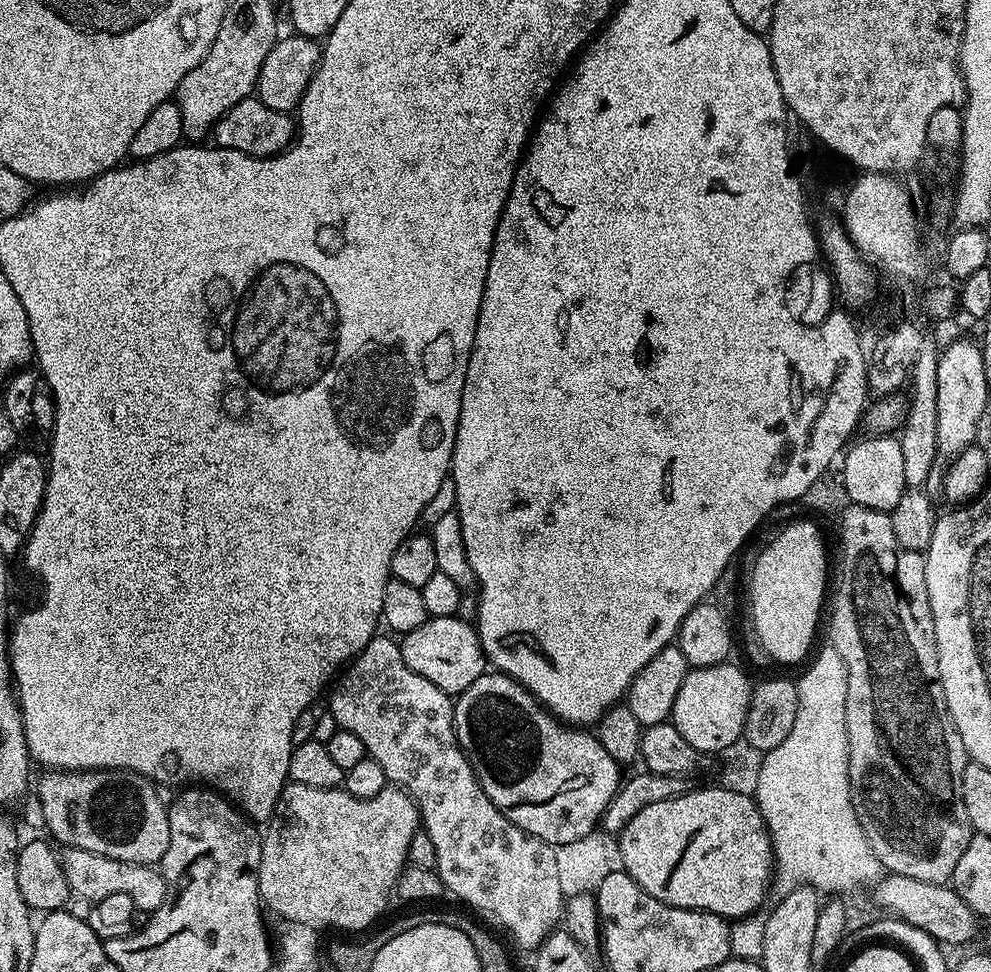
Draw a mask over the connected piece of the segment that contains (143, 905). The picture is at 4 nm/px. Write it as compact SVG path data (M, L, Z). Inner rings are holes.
M71 846L65 847L63 851L59 853L58 859L61 870L66 874L68 887L75 895L77 892L82 899L88 900L87 902L107 898L110 894L126 894L129 898L134 898L134 906L137 910L144 914L151 914L158 911L169 899L168 883L151 864L122 862Z

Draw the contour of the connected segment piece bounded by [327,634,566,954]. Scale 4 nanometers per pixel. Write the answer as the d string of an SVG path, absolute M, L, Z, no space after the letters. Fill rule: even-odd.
M388 634L373 636L371 642L343 669L342 675L335 681L335 684L331 689L331 692L333 692L332 697L328 700L329 705L327 704L332 717L336 719L337 725L343 731L354 734L362 741L365 753L371 756L374 762L378 762L378 766L382 766L382 770L386 770L386 778L389 785L406 791L419 808L422 831L430 838L430 842L434 842L434 854L436 855L434 870L440 876L445 889L449 893L453 892L458 899L465 900L470 907L477 908L478 911L485 912L488 916L493 916L502 927L508 928L509 934L516 939L518 947L525 948L528 954L535 953L536 949L547 940L549 934L561 923L565 910L566 895L558 880L558 869L555 861L556 849L546 841L538 839L537 836L532 836L529 832L523 832L521 828L514 826L514 822L510 822L505 818L494 806L494 802L490 802L490 798L486 798L482 786L476 780L476 775L470 766L470 762L465 758L464 751L460 749L460 743L456 740L453 697L449 696L447 692L438 690L438 686L434 686L434 682L422 678L422 674L414 674L414 670L410 670L410 666L406 666L406 658L402 658L402 650L399 643Z

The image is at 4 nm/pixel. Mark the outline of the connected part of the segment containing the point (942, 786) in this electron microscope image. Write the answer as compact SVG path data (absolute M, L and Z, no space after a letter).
M849 503L847 507L839 513L840 518L840 581L836 584L836 597L831 597L830 608L832 604L832 617L828 620L828 636L830 639L830 647L838 650L838 654L842 658L842 662L846 666L846 674L848 675L848 685L846 686L846 734L848 735L848 791L852 798L852 805L858 814L858 822L862 826L862 830L866 834L866 838L872 847L872 853L878 858L881 869L887 870L893 876L905 876L906 878L918 878L918 882L934 882L935 884L948 884L954 874L954 866L958 866L958 858L962 858L962 850L966 850L966 846L970 842L970 838L974 835L971 822L967 818L966 806L963 805L962 778L963 770L969 762L968 751L962 746L962 738L958 734L958 730L954 726L954 722L948 713L946 706L946 698L944 691L940 685L940 675L938 674L938 650L936 649L936 639L934 638L934 618L930 610L930 598L926 594L926 570L924 569L924 557L919 552L911 552L906 550L898 542L898 538L894 538L894 526L892 525L892 517L887 512L879 512L878 510L870 510L861 504Z

